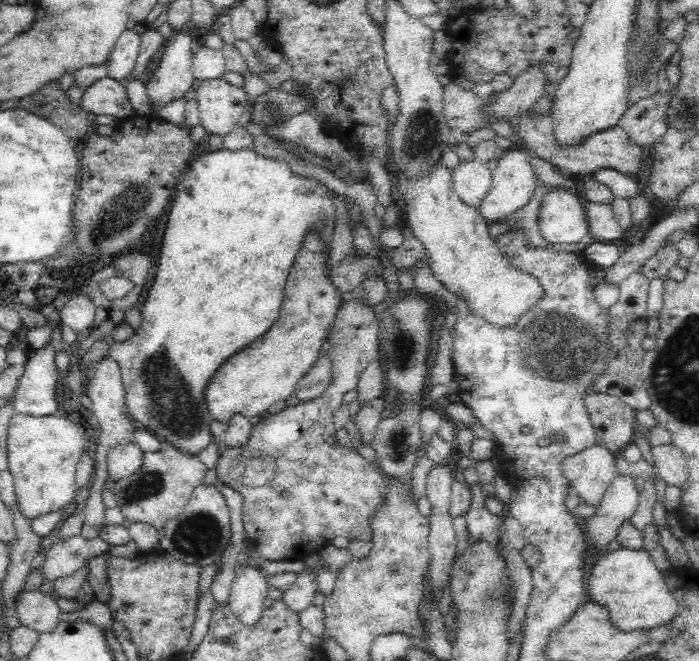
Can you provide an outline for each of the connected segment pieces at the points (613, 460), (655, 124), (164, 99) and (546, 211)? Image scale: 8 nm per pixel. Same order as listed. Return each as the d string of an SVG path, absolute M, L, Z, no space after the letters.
M596 444L563 463L565 476L586 504L599 506L606 489L619 475L618 453Z
M656 93L650 98L639 100L624 111L617 122L628 134L630 142L640 148L650 148L665 131L665 109L670 102L670 94Z
M183 29L167 36L159 66L146 82L151 106L162 106L181 98L197 84L192 71L195 38Z
M552 188L542 197L538 226L542 237L555 247L575 247L591 235L585 204L568 188Z

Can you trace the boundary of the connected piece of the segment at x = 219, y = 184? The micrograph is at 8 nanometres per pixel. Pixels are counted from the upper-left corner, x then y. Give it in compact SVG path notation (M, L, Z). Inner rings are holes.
M220 148L200 154L195 160L189 162L188 168L182 174L180 181L174 191L174 202L170 206L170 222L164 232L164 241L162 242L160 259L157 262L156 282L152 284L146 302L142 302L139 310L143 321L138 332L123 342L112 342L109 346L109 357L113 358L120 365L122 381L126 387L126 411L132 417L138 429L150 430L154 435L163 441L163 443L179 448L183 452L197 456L197 453L206 448L212 440L209 424L211 418L207 410L203 392L204 384L210 380L210 374L220 366L228 356L234 354L234 351L240 350L243 346L250 344L262 334L272 328L280 316L280 306L284 298L284 284L288 278L288 272L302 248L302 242L311 234L316 233L318 239L323 242L323 250L328 251L330 242L333 240L333 234L336 226L336 205L334 200L338 198L336 192L324 183L312 178L302 176L292 172L288 162L282 158L268 157L258 153L254 148L243 148L230 150Z

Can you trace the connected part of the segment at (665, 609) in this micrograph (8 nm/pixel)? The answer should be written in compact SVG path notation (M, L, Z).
M621 546L614 551L606 551L594 564L587 589L589 600L606 607L614 625L626 632L666 624L677 611L677 600L665 582L665 576L644 548L636 550Z

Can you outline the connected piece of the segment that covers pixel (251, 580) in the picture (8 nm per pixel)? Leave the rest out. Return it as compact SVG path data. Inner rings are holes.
M245 566L237 571L228 603L242 623L253 625L260 618L268 588L268 575L257 566Z

